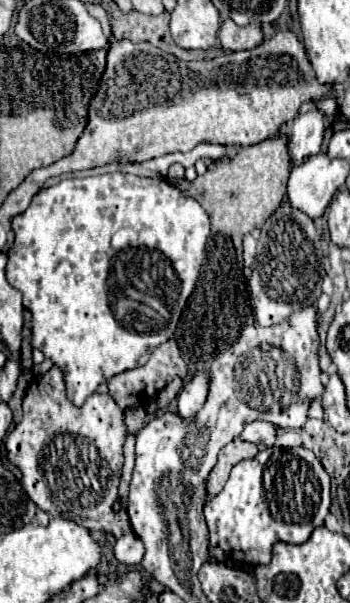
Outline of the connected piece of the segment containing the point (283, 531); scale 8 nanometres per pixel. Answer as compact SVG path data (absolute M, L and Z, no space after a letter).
M269 447L253 459L237 463L223 491L205 503L211 547L221 545L235 561L265 565L271 561L271 547L277 541L305 543L313 529L323 525L329 511L329 481L317 455L305 447Z

